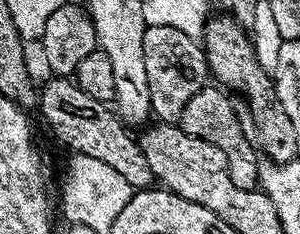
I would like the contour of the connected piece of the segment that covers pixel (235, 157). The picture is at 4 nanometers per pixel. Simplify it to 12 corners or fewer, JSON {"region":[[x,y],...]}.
{"region":[[218,86],[200,87],[178,126],[225,153],[237,189],[254,191],[259,173],[235,173],[261,155]]}

